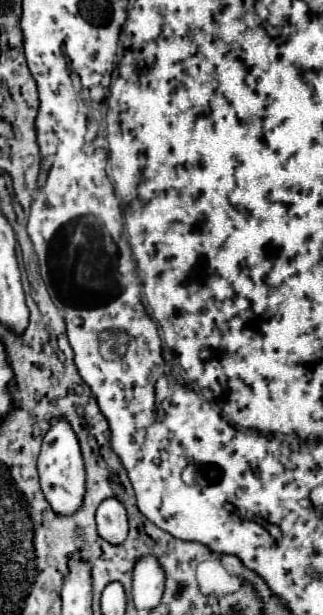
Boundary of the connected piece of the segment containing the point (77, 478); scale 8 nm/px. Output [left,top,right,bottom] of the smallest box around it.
[39,418,85,514]

